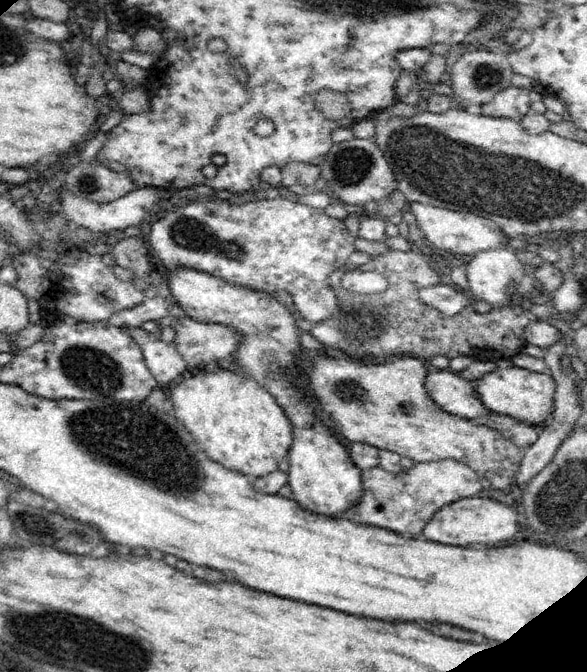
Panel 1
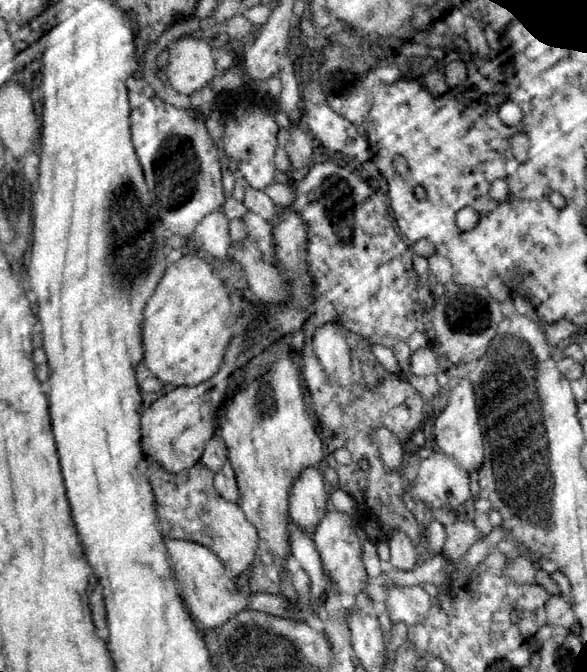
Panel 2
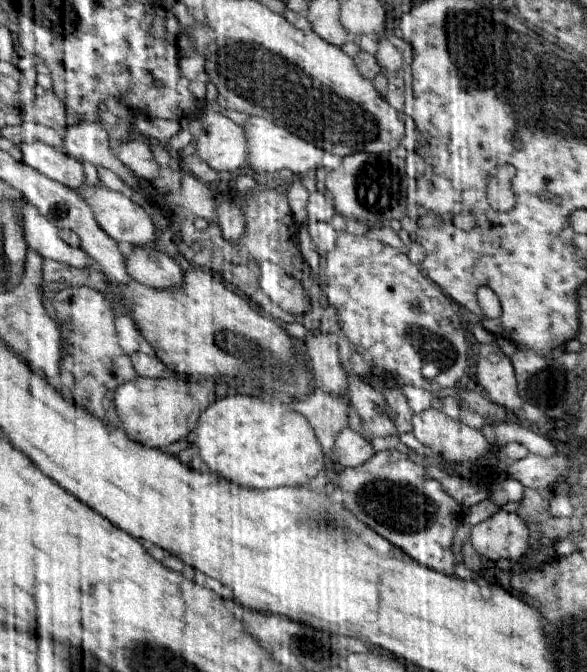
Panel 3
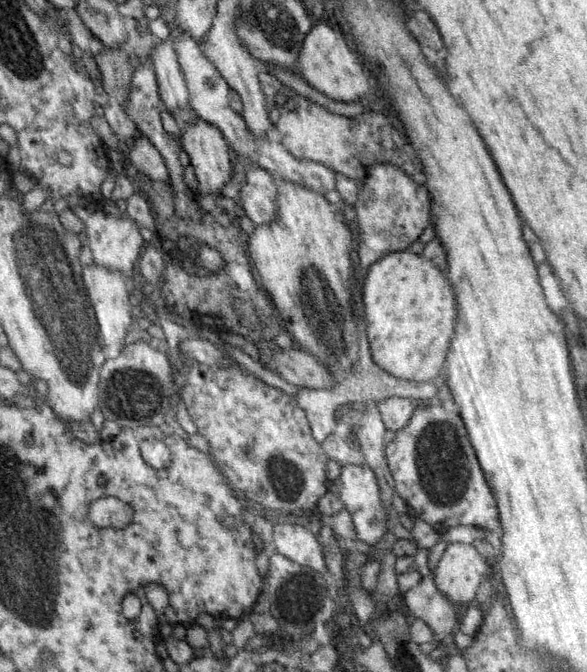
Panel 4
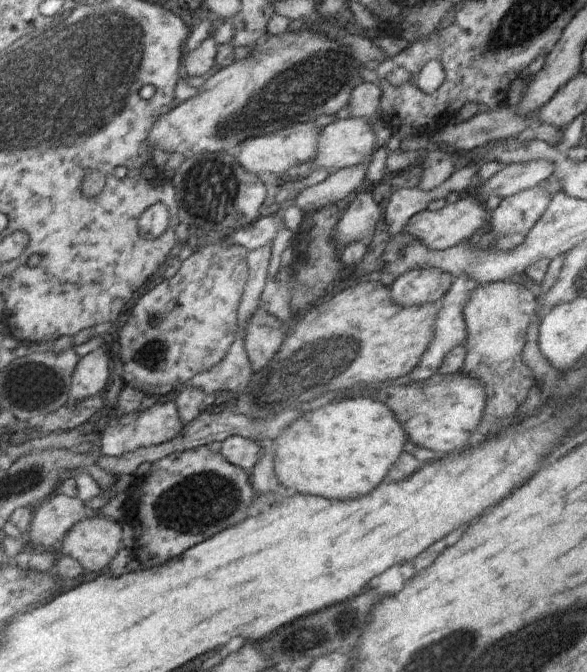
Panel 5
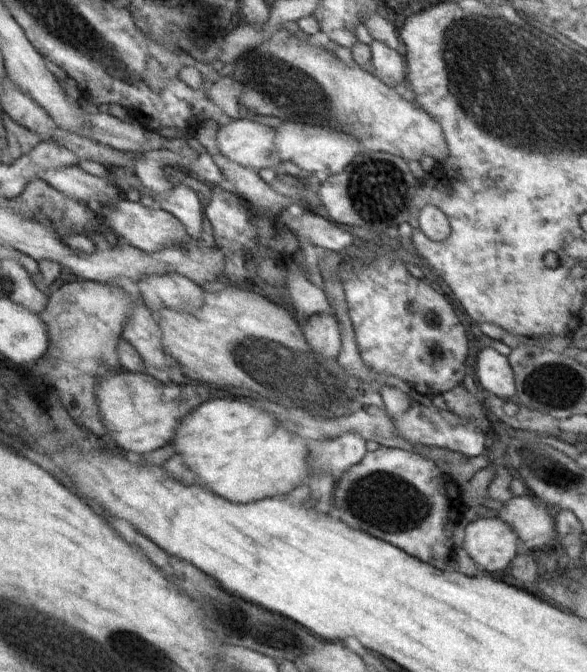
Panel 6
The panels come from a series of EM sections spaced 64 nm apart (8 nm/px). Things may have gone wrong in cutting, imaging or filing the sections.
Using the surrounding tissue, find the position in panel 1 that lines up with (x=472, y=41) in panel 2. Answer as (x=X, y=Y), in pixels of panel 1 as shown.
(x=105, y=47)

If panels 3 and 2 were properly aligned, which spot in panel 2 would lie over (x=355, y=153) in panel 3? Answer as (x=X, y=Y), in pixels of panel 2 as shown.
(x=487, y=347)

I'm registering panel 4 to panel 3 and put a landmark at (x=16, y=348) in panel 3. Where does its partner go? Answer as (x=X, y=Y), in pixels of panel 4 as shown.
(x=352, y=66)

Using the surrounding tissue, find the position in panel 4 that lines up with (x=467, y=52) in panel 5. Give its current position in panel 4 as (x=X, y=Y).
(x=43, y=117)

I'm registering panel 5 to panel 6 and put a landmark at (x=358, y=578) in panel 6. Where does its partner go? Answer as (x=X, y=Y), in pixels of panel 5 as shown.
(x=228, y=578)

